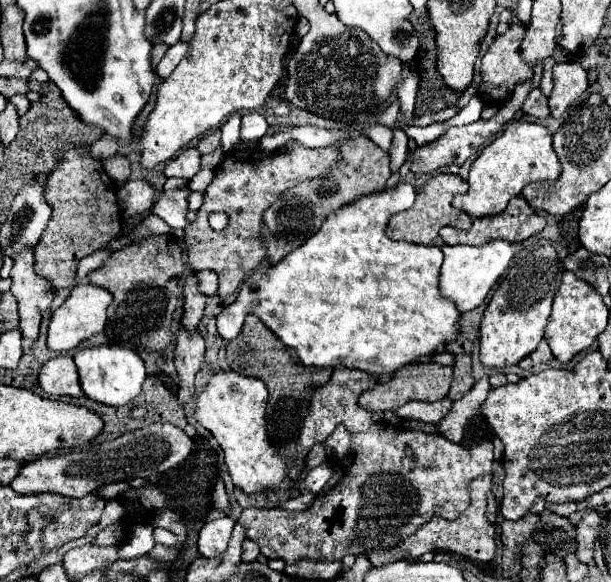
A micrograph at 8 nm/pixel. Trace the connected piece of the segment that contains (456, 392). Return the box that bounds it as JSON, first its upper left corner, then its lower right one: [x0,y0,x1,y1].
[448,355,474,399]

